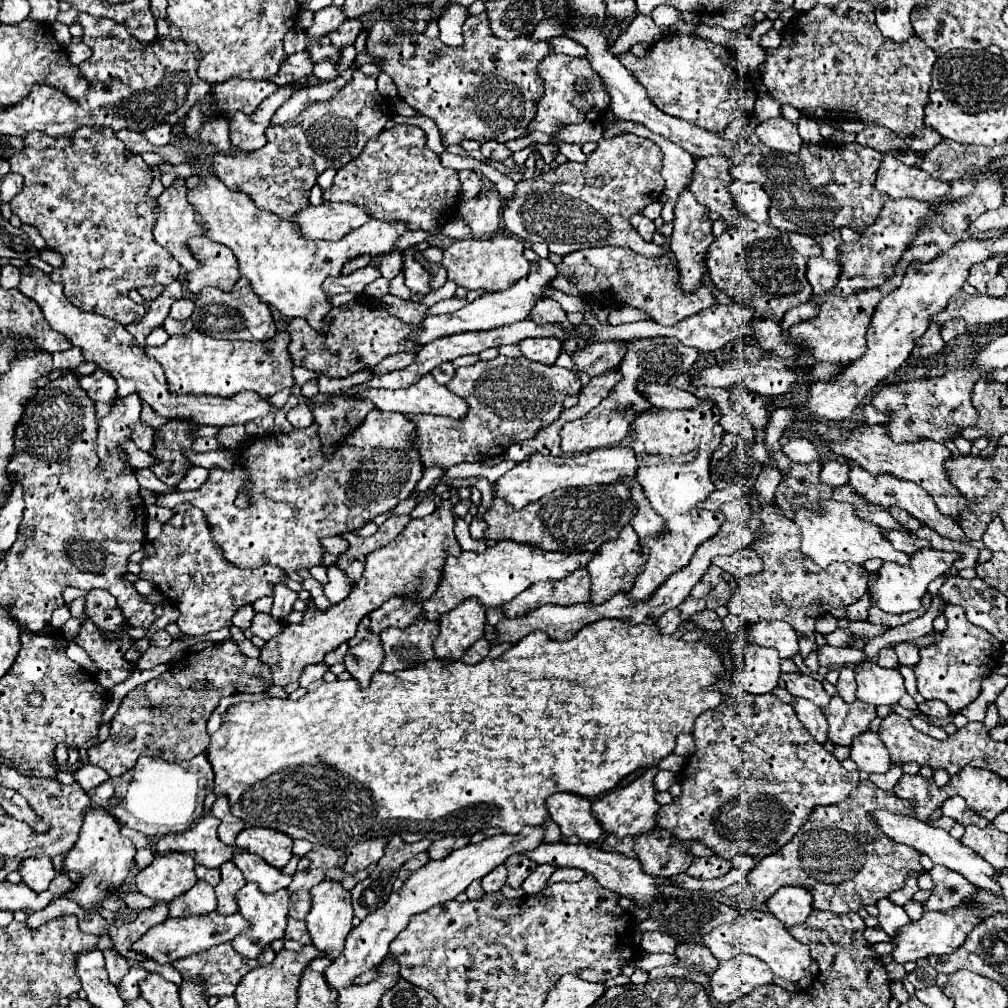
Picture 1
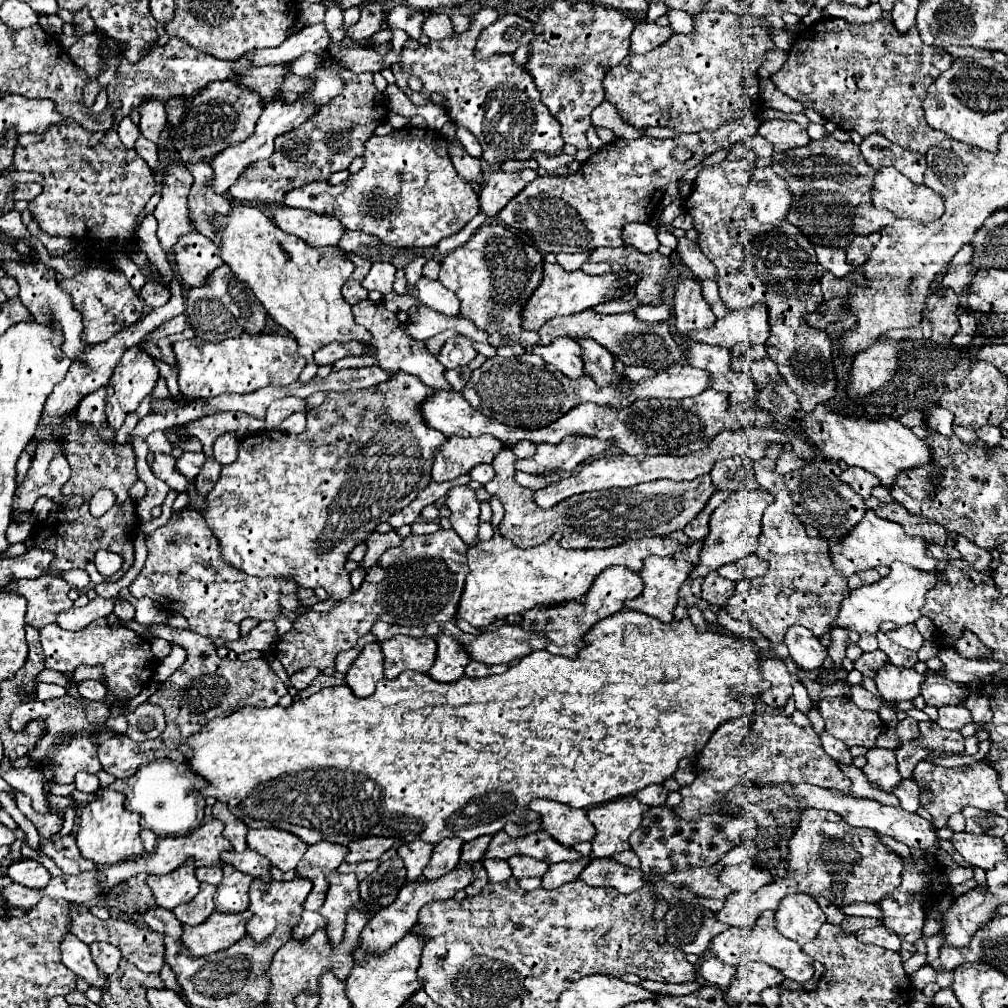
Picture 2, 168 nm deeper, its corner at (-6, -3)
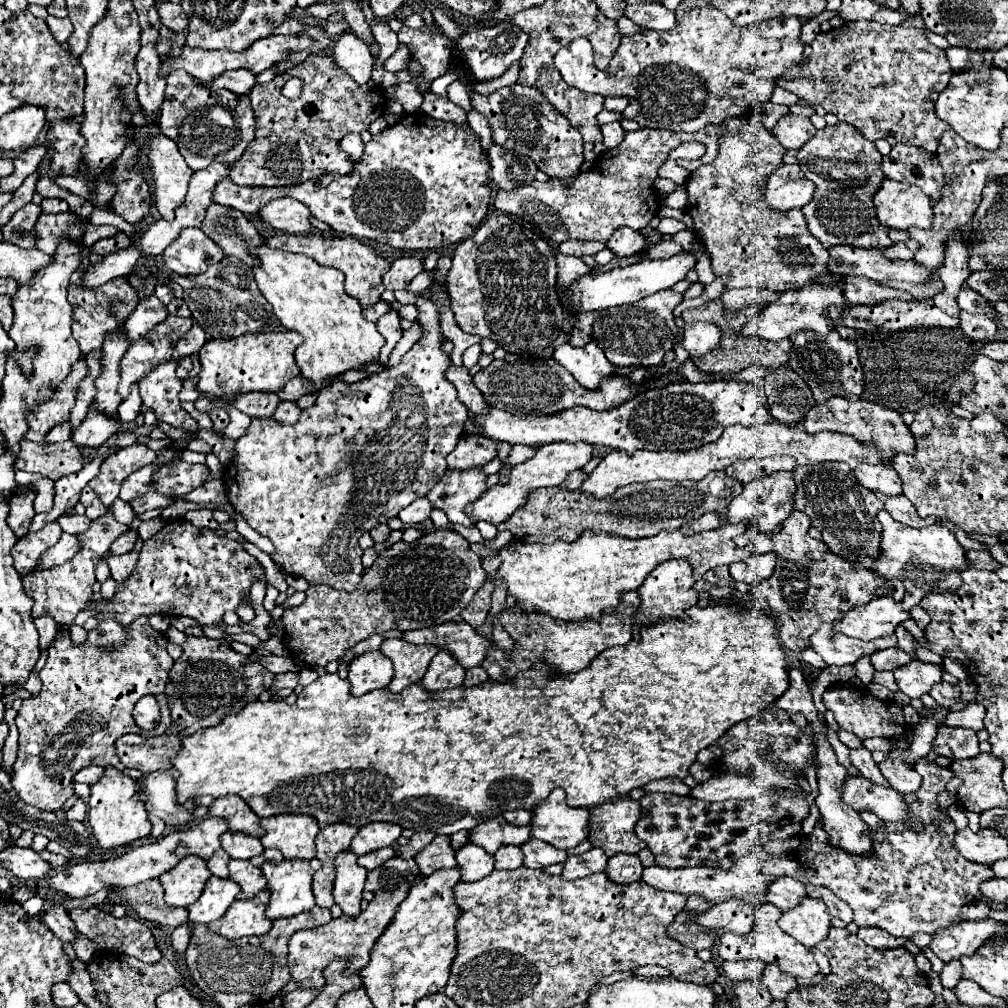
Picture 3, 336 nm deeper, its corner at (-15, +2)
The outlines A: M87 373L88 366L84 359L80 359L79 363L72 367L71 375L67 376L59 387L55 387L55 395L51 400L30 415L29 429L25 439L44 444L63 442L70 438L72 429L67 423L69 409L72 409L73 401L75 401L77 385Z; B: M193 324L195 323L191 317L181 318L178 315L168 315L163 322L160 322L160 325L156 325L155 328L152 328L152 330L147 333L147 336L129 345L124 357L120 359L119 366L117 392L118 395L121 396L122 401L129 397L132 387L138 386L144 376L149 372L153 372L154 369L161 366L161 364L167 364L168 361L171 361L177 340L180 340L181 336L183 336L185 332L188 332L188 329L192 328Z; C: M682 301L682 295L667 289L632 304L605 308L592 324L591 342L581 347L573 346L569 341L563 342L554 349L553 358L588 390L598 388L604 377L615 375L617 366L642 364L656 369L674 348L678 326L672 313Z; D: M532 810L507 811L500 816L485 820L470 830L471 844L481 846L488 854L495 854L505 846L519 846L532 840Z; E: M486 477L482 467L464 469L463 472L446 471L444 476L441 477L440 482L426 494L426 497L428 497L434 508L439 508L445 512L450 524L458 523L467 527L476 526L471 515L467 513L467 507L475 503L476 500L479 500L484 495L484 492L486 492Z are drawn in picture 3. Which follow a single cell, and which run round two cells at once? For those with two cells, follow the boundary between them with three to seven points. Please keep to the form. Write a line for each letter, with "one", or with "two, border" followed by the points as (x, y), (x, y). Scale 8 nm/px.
A: two, border (66, 422), (63, 421), (54, 425), (44, 435), (46, 441)
B: one
C: two, border (593, 339), (603, 353), (615, 367)
D: two, border (500, 815), (510, 823), (530, 825)
E: one

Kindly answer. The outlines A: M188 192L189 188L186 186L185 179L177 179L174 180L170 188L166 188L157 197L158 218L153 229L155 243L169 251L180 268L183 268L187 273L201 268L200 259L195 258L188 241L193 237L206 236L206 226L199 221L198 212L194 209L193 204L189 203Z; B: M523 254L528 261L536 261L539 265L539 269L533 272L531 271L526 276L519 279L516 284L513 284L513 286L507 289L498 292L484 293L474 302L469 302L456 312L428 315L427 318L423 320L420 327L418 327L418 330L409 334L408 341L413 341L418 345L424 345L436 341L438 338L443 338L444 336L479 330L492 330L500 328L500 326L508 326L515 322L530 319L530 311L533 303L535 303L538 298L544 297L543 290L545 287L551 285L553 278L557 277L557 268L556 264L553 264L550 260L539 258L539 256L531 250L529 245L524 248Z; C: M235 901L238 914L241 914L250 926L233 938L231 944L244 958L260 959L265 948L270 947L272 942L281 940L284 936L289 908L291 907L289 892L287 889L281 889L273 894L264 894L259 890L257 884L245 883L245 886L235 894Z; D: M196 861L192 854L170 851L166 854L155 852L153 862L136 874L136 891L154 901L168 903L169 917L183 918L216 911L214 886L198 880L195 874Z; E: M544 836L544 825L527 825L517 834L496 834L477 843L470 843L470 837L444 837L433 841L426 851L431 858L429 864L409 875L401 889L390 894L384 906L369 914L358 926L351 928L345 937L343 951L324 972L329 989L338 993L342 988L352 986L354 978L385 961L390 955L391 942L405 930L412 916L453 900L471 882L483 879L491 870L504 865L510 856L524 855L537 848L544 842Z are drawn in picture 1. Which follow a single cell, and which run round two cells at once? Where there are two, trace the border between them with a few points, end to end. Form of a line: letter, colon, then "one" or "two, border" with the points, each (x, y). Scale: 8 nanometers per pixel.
A: one
B: one
C: one
D: two, border (198, 881), (183, 893), (168, 903)
E: two, border (469, 843), (453, 849), (444, 857), (431, 861)

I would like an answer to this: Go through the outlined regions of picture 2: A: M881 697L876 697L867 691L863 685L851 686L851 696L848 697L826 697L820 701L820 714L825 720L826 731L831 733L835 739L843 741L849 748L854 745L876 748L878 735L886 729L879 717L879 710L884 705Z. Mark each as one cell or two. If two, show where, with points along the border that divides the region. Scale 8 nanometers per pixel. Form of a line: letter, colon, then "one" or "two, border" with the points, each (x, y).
A: two, border (849, 698), (861, 708), (877, 712)

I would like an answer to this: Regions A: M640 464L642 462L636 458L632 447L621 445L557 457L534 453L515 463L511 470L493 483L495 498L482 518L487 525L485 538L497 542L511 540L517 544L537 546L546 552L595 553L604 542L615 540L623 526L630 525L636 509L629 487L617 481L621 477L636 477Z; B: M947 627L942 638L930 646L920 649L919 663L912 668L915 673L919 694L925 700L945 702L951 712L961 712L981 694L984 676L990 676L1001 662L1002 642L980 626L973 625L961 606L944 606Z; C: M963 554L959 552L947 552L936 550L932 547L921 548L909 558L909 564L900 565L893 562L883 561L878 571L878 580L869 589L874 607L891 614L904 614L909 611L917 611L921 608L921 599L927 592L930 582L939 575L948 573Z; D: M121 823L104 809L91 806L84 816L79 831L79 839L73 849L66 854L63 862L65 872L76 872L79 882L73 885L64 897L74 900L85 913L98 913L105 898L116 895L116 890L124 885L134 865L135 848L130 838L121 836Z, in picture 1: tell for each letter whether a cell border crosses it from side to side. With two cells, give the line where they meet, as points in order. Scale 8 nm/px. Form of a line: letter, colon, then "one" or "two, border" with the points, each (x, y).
A: two, border (616, 482), (555, 489), (520, 509), (515, 509), (509, 503), (495, 497)
B: one
C: one
D: one

